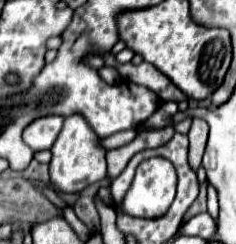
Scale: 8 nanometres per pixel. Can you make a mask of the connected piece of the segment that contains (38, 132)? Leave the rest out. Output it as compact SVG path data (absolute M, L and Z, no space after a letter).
M44 115L34 119L22 133L22 141L26 145L30 145L32 151L40 151L40 149L50 149L52 143L56 141L60 129L62 129L64 117L60 115Z

